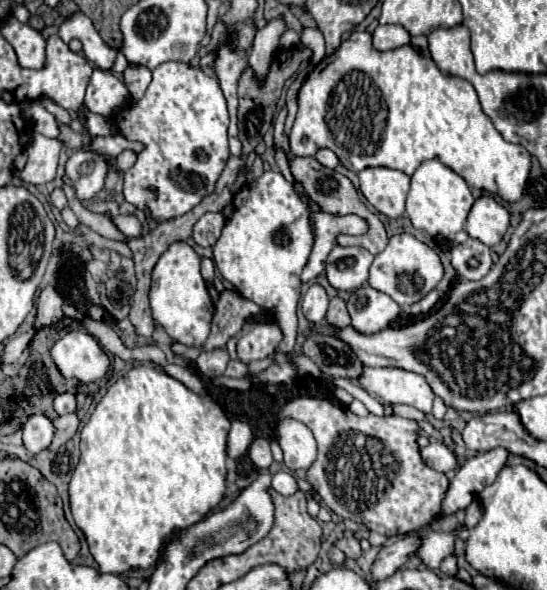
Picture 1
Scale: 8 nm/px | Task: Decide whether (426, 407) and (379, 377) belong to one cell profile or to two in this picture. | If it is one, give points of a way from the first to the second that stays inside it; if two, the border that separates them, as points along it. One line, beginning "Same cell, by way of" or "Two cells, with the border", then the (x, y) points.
Same cell, by way of (420, 398), (387, 391)

